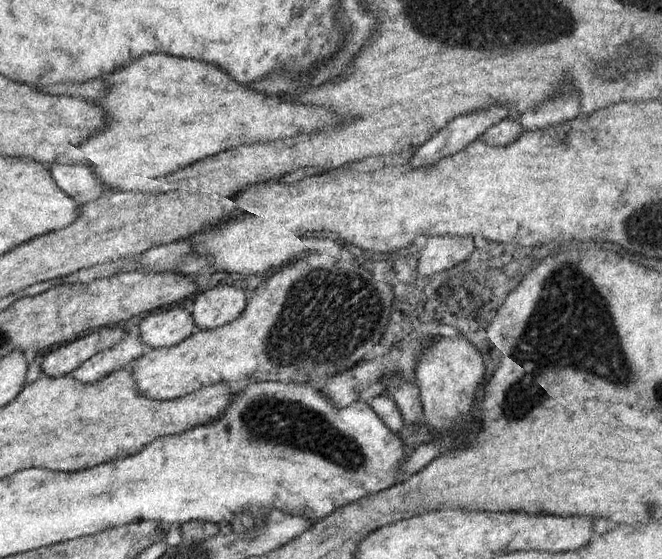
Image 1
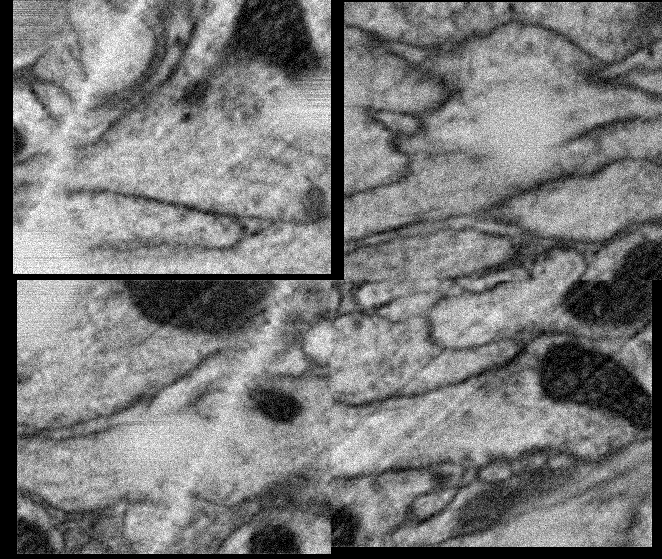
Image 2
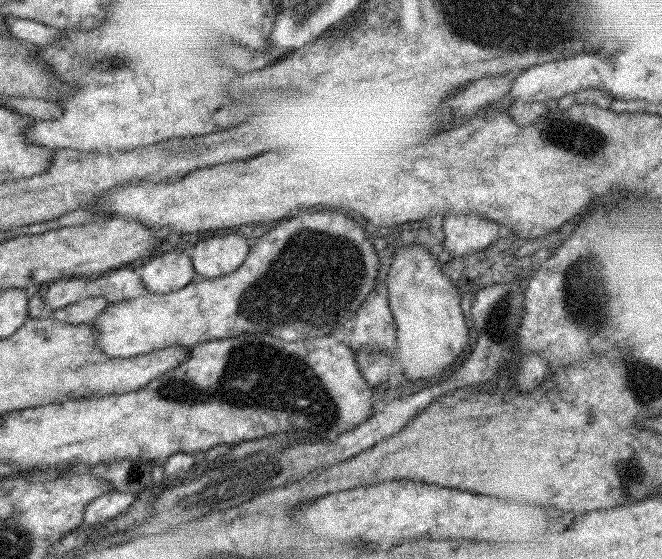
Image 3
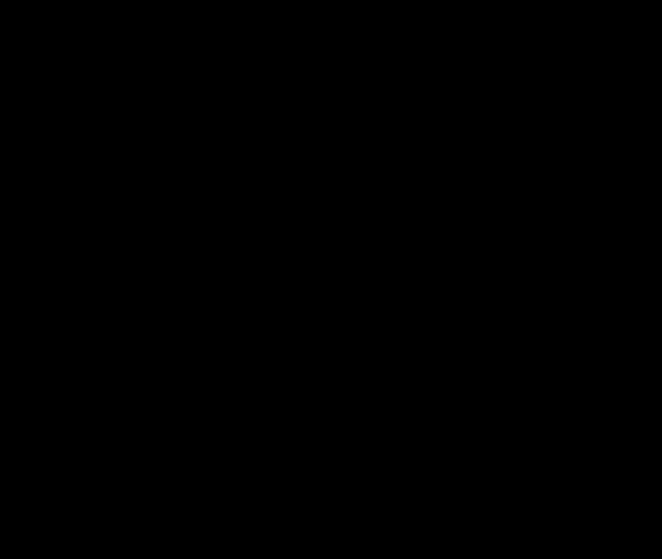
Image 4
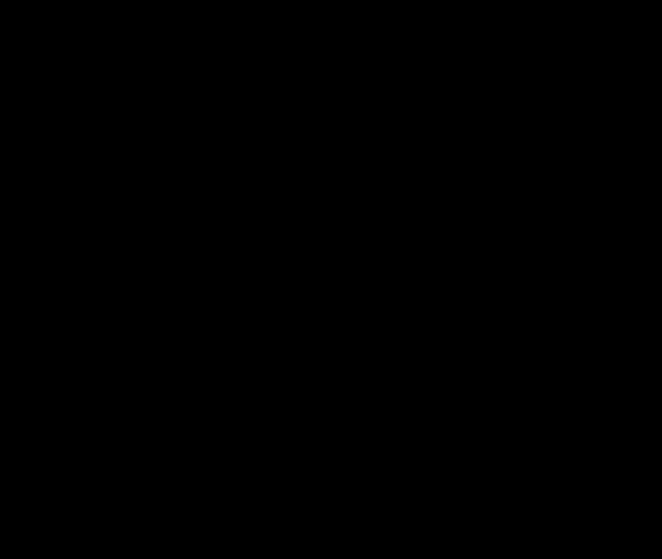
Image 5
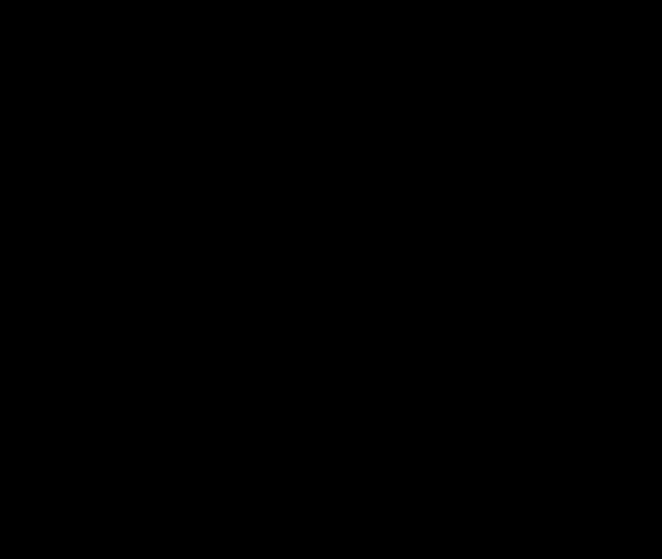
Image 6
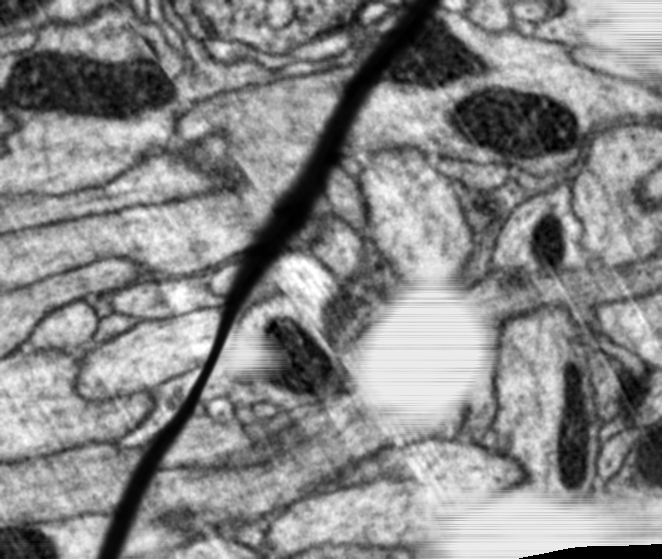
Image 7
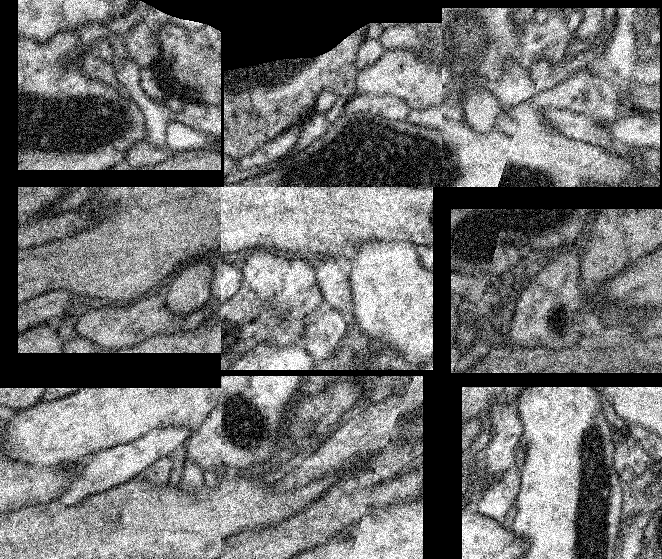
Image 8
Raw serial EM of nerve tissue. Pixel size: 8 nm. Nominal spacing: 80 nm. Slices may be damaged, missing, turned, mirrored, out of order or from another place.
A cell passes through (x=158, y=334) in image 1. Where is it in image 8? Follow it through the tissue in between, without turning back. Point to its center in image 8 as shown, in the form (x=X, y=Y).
(x=193, y=290)

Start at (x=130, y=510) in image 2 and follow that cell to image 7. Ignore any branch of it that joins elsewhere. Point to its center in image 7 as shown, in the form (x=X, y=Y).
(x=481, y=178)

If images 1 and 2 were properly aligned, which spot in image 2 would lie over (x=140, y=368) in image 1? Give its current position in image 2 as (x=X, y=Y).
(x=447, y=313)

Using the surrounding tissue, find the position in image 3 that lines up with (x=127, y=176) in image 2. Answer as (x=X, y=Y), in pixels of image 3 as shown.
(x=442, y=469)

